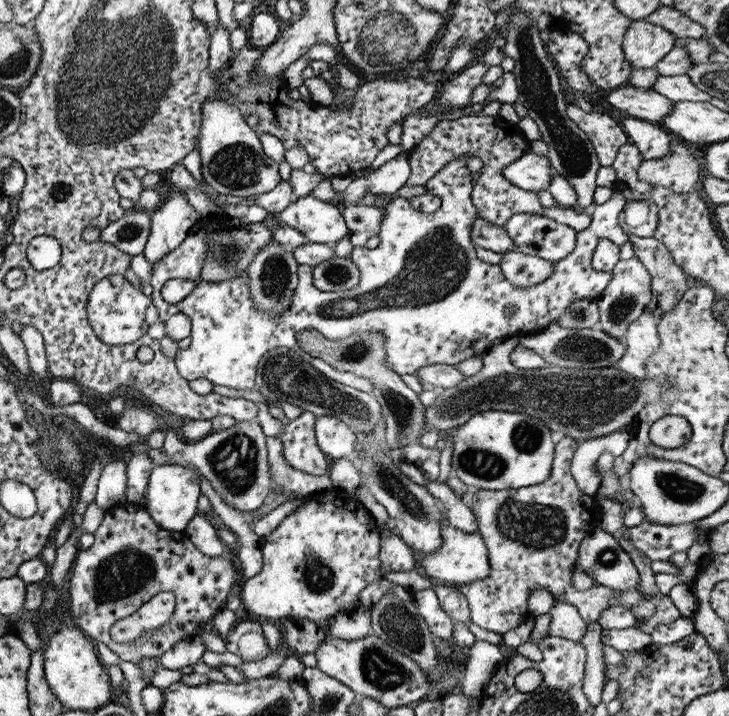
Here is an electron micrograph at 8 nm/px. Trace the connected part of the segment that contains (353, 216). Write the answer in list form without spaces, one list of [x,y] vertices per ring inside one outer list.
[[[385,195],[380,207],[370,207],[362,204],[343,205],[341,214],[348,227],[348,237],[353,247],[363,247],[365,241],[379,230],[379,221],[382,217],[384,206],[395,195]]]

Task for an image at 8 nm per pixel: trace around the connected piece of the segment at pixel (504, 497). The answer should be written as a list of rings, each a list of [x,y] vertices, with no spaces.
[[[570,436],[563,437],[554,444],[554,453],[550,473],[539,484],[524,486],[518,489],[508,488],[505,490],[483,490],[471,494],[469,508],[476,520],[477,533],[481,536],[488,555],[489,572],[487,578],[476,582],[472,586],[457,585],[457,589],[465,596],[469,609],[469,618],[483,630],[502,635],[508,630],[513,630],[521,624],[529,614],[527,598],[533,590],[542,590],[543,594],[551,594],[561,603],[575,607],[579,616],[586,622],[596,621],[603,610],[619,597],[620,592],[605,588],[591,588],[590,590],[575,590],[571,586],[571,573],[577,551],[581,541],[590,532],[596,529],[599,520],[600,506],[593,497],[583,494],[577,487],[576,482],[569,474],[569,465],[577,442]]]

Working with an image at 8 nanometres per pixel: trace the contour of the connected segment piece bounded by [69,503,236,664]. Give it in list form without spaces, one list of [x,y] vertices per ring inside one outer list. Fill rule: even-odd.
[[[126,503],[105,511],[101,523],[93,534],[91,547],[81,549],[73,558],[73,570],[69,570],[69,598],[73,622],[89,638],[104,643],[121,661],[139,663],[142,659],[157,659],[171,650],[176,642],[198,634],[200,626],[225,606],[227,595],[236,589],[235,566],[224,558],[211,558],[201,554],[189,542],[183,531],[164,530],[157,527],[147,512],[139,504]],[[159,592],[174,595],[174,611],[171,621],[162,624],[155,633],[142,634],[131,642],[115,642],[108,633],[110,626],[129,614],[133,614],[142,604]]]

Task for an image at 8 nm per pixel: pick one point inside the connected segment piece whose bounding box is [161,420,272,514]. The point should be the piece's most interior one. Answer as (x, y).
(233, 460)

